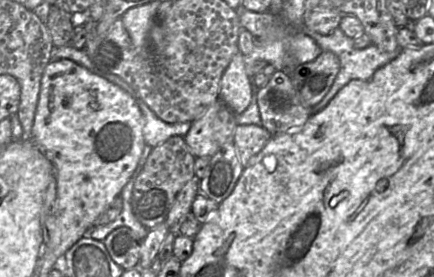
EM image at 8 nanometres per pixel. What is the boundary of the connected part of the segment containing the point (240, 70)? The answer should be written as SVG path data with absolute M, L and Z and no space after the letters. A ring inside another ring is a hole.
M238 51L220 80L220 99L236 115L244 112L252 100L252 90L246 71L244 55Z

